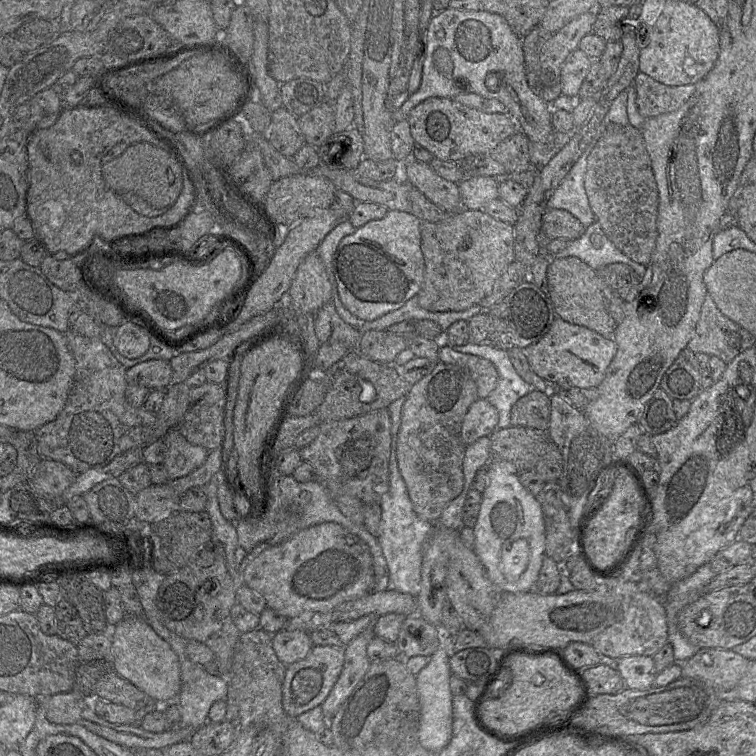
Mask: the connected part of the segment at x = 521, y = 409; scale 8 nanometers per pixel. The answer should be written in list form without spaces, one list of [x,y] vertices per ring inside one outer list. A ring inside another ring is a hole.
[[[532,389],[512,406],[510,412],[511,426],[547,431],[550,422],[550,411],[550,394]]]

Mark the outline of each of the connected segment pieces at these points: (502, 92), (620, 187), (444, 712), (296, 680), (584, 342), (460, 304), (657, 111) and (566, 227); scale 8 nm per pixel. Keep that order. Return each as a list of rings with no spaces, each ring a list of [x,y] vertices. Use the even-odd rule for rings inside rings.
[[[449,7],[442,12],[435,12],[428,28],[421,85],[402,107],[393,111],[394,122],[407,119],[414,107],[430,97],[453,98],[460,93],[471,92],[501,101],[529,141],[550,142],[554,133],[552,105],[537,95],[528,84],[521,38],[503,16],[484,9],[464,11]],[[489,79],[496,88],[492,90],[496,92],[487,91]]]
[[[631,124],[606,126],[588,157],[585,189],[604,233],[630,259],[647,266],[657,238],[658,188],[640,129]]]
[[[442,631],[439,647],[430,656],[429,663],[415,676],[420,701],[418,742],[423,748],[436,754],[449,743],[452,736],[453,695],[449,685],[452,675],[449,667],[449,657],[451,656],[455,636],[445,635]]]
[[[313,646],[304,659],[286,666],[282,687],[282,706],[289,718],[296,719],[301,714],[322,705],[343,669],[344,647]]]
[[[557,317],[549,331],[536,343],[524,349],[534,373],[549,385],[575,386],[580,389],[598,387],[617,353],[614,339],[605,338],[587,327]]]
[[[463,209],[439,222],[421,222],[421,249],[425,260],[424,282],[419,305],[429,311],[463,311],[491,294],[495,281],[515,261],[514,225],[500,221],[483,210]]]
[[[641,71],[636,75],[633,86],[637,94],[637,109],[645,119],[678,110],[695,92],[695,84],[667,86]]]
[[[546,209],[542,217],[541,235],[544,241],[557,238],[575,240],[581,237],[586,228],[581,221],[564,209]]]

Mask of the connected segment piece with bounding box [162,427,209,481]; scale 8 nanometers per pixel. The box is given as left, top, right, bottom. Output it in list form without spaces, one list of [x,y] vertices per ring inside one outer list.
[[[178,427],[170,429],[162,440],[166,445],[163,465],[168,481],[184,477],[199,468],[209,453],[204,447],[188,442]]]

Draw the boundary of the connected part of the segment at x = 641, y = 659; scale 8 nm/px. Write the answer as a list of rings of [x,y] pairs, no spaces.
[[[643,655],[620,658],[617,670],[624,679],[627,688],[632,690],[646,690],[653,687],[658,674],[653,657]]]

